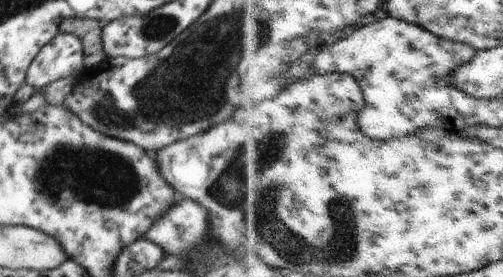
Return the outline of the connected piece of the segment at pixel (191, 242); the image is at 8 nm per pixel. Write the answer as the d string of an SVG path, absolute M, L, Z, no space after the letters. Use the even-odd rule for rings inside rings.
M192 200L178 201L142 238L157 243L168 254L204 249L208 241L209 213Z

